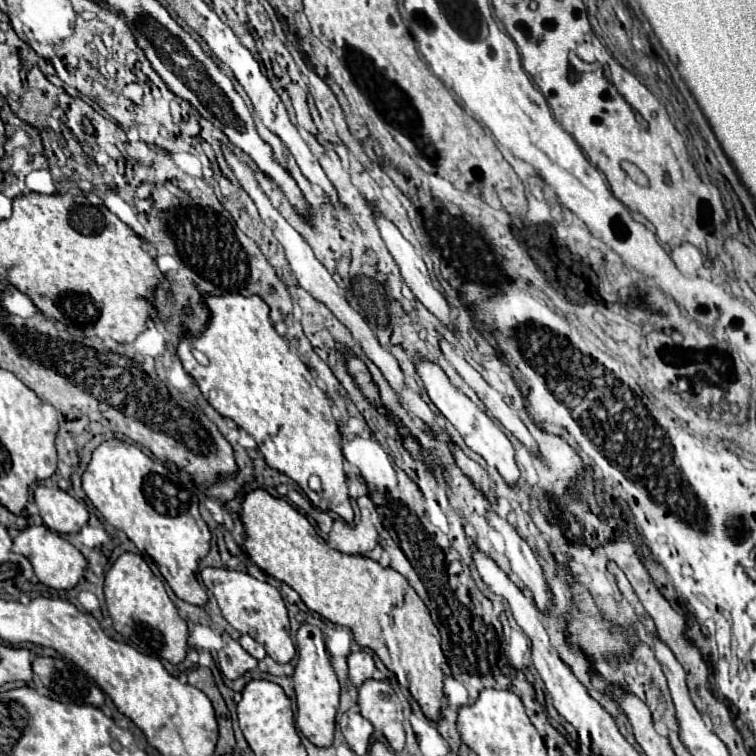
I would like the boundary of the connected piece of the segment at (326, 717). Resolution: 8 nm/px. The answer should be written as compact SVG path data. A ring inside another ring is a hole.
M301 625L297 631L297 653L299 653L299 661L295 665L295 673L293 673L293 683L295 683L295 695L297 695L297 727L299 731L315 745L315 747L331 747L333 745L333 737L335 737L335 715L339 709L339 681L337 675L331 667L329 655L325 651L325 641L323 641L323 633L313 627L313 625Z

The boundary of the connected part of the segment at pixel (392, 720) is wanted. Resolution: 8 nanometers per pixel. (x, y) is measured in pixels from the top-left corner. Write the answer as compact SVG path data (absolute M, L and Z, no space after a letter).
M367 679L359 687L359 711L365 719L373 723L375 729L383 731L385 739L393 747L393 751L401 751L405 747L405 731L403 731L403 711L399 697L395 691L375 679Z

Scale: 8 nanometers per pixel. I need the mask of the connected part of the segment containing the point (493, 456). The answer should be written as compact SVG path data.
M419 361L417 363L417 373L419 373L419 377L421 377L421 381L423 381L425 389L427 389L429 399L435 403L435 407L441 411L441 415L447 417L453 423L453 427L461 433L461 437L467 443L467 447L473 449L475 453L479 453L487 461L487 465L493 465L501 473L501 477L505 479L505 483L509 487L519 487L521 471L519 471L519 467L515 463L515 457L513 457L513 445L505 437L505 433L489 419L489 415L485 411L481 411L467 395L457 391L449 383L447 375L439 369L439 365L429 363L429 361Z

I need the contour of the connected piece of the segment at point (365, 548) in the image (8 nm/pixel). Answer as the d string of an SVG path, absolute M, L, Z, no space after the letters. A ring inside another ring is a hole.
M368 495L358 498L357 503L361 510L359 525L347 525L343 519L335 519L333 529L329 533L329 545L345 555L365 555L365 553L373 551L373 547L377 545L377 531L371 521L371 512L375 511L376 507Z

